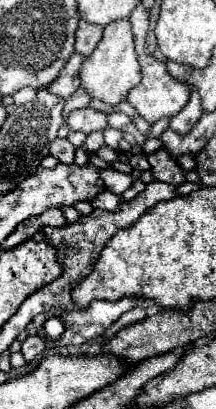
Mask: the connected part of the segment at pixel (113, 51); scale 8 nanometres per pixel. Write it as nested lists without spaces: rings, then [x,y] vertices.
[[[127,18],[111,22],[109,26],[105,26],[101,42],[97,44],[97,48],[93,50],[93,54],[85,60],[81,68],[81,88],[93,100],[101,100],[109,106],[115,106],[127,98],[129,90],[135,84],[139,84],[139,80],[141,80],[141,70],[139,70],[139,62],[133,50],[131,24]]]

